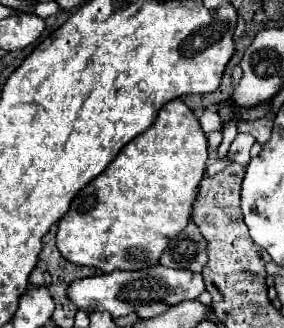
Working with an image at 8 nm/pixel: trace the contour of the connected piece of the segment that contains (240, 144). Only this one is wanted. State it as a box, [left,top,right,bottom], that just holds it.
[228,133,256,165]

